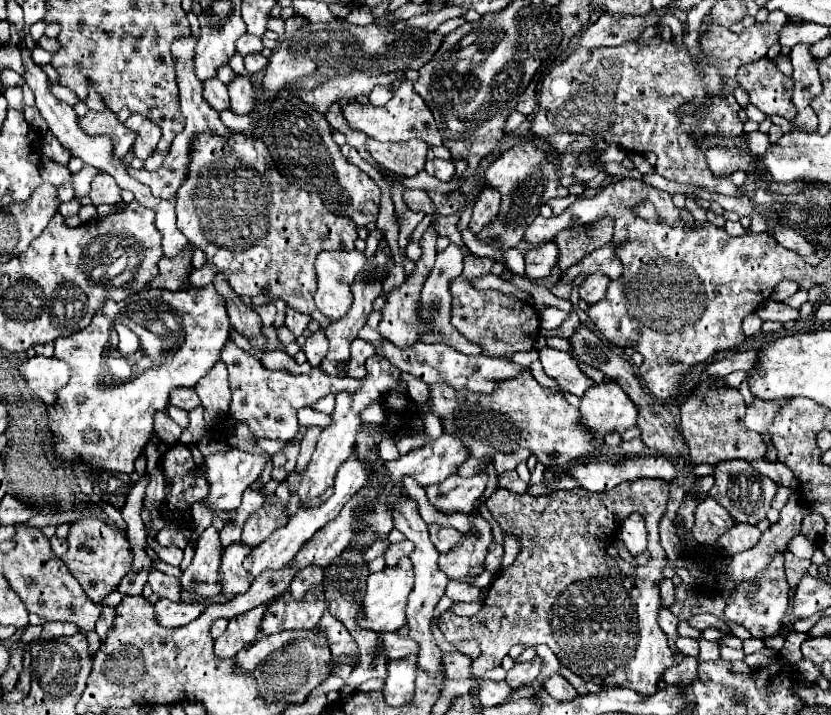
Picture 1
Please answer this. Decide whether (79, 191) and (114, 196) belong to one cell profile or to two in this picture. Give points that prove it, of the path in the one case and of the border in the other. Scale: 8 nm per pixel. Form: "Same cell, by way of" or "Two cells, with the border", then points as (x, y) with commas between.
Two cells, with the border (89, 196), (92, 179), (94, 179), (94, 177), (99, 173), (99, 170)

